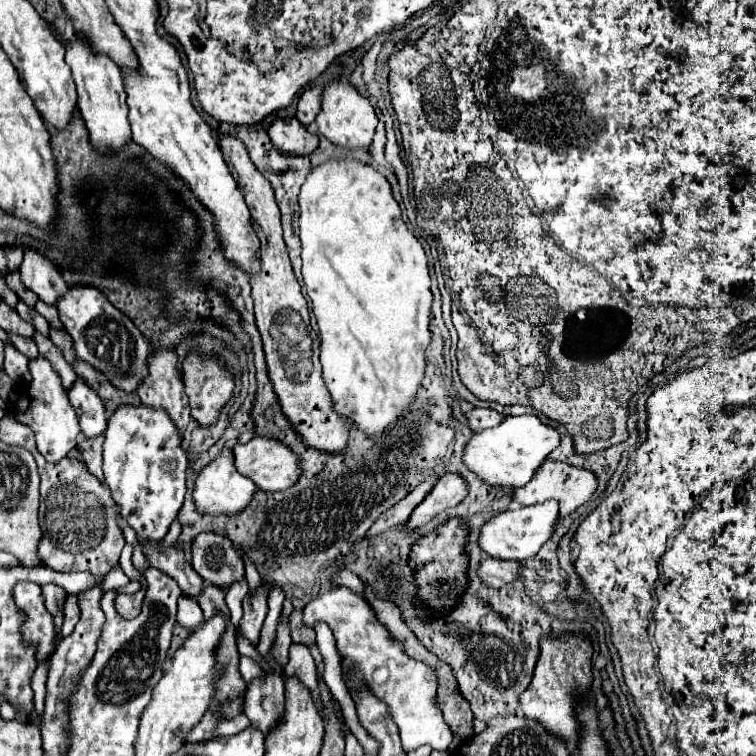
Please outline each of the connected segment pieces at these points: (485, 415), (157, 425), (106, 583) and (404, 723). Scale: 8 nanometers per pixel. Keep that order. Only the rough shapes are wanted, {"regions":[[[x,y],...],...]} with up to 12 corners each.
{"regions":[[[472,408],[468,426],[478,432],[492,428],[504,418],[492,408]],[[166,412],[108,418],[104,476],[140,542],[160,542],[188,458]],[[120,566],[110,570],[102,582],[108,592],[130,582]],[[350,588],[310,600],[342,678],[360,680],[404,752],[448,750],[436,670],[406,654]]]}

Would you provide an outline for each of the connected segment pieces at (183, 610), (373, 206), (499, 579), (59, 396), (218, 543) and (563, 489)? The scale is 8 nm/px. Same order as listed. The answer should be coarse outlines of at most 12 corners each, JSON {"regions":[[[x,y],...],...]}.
{"regions":[[[178,600],[176,624],[196,630],[202,612],[196,600]],[[308,174],[302,276],[334,412],[416,402],[428,258],[388,180]],[[482,558],[478,576],[490,588],[518,578],[520,562]],[[48,360],[14,416],[34,430],[48,462],[66,458],[80,432],[76,412]],[[204,532],[192,546],[192,566],[228,590],[244,580],[232,542]],[[546,460],[512,500],[522,506],[552,498],[560,518],[598,488],[592,472]]]}

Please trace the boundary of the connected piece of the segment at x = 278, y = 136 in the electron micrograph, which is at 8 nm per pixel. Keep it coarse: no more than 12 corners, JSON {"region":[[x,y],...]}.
{"region":[[296,118],[274,120],[268,136],[288,156],[308,156],[318,136]]}

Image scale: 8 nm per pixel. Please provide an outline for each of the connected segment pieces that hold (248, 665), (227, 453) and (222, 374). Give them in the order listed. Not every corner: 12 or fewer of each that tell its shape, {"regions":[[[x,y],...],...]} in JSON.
{"regions":[[[242,656],[240,674],[246,682],[262,676],[260,668],[252,658]],[[224,448],[196,478],[198,514],[236,516],[256,486]],[[184,360],[192,418],[212,424],[232,396],[216,360]]]}

